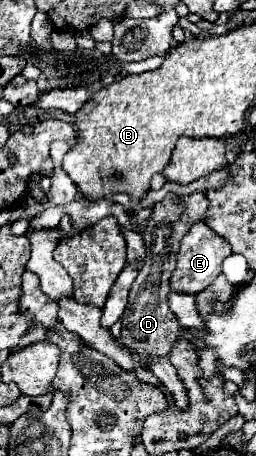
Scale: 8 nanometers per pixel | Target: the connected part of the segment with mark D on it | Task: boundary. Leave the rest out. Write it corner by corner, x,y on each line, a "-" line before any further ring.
194,191
190,195
176,195
168,193
162,203
158,203
148,219
146,231
144,231
144,247
146,247
146,259
144,267
140,269
132,289
128,307
122,315
122,335
120,341
134,349
140,357
142,367
146,369
146,361
150,355
154,357
166,357
168,349
176,343
180,335
180,323
174,317
174,313
168,307
168,291
170,291
170,277
176,269
176,253
180,247
180,239
188,233
188,229
202,221
208,209
206,191

